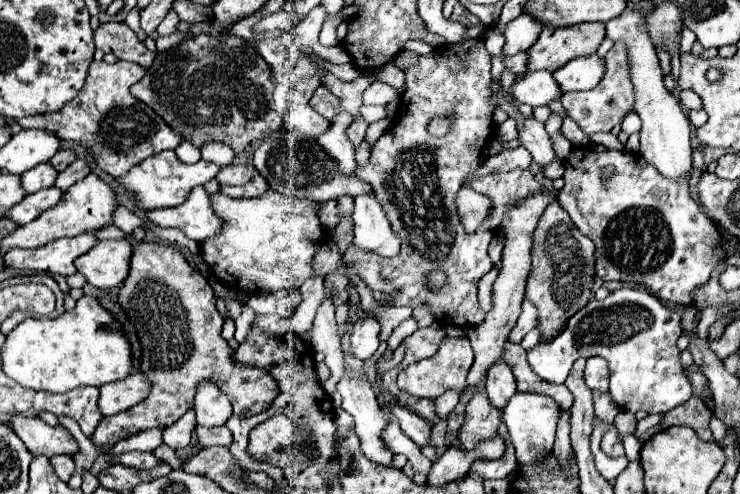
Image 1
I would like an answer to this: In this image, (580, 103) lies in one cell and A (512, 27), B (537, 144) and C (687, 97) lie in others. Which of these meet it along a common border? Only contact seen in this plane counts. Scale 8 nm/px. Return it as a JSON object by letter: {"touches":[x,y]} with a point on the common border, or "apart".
{"A":"apart","B":"apart","C":"apart"}

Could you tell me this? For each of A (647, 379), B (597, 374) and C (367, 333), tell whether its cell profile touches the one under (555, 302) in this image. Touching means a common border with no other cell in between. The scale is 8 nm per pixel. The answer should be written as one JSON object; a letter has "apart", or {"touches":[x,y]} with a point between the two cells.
{"A":{"touches":[577,311]},"B":"apart","C":"apart"}

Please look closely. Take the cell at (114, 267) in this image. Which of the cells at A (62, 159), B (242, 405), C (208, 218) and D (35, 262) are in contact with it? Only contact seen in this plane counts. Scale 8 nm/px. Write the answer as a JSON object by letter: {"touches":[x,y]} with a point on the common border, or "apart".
{"A":"apart","B":{"touches":[129,261]},"C":"apart","D":{"touches":[81,255]}}

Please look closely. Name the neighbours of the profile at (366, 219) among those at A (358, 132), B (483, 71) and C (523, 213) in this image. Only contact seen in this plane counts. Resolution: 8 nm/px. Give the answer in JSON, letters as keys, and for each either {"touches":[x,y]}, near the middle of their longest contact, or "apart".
{"A":"apart","B":{"touches":[390,228]},"C":"apart"}

